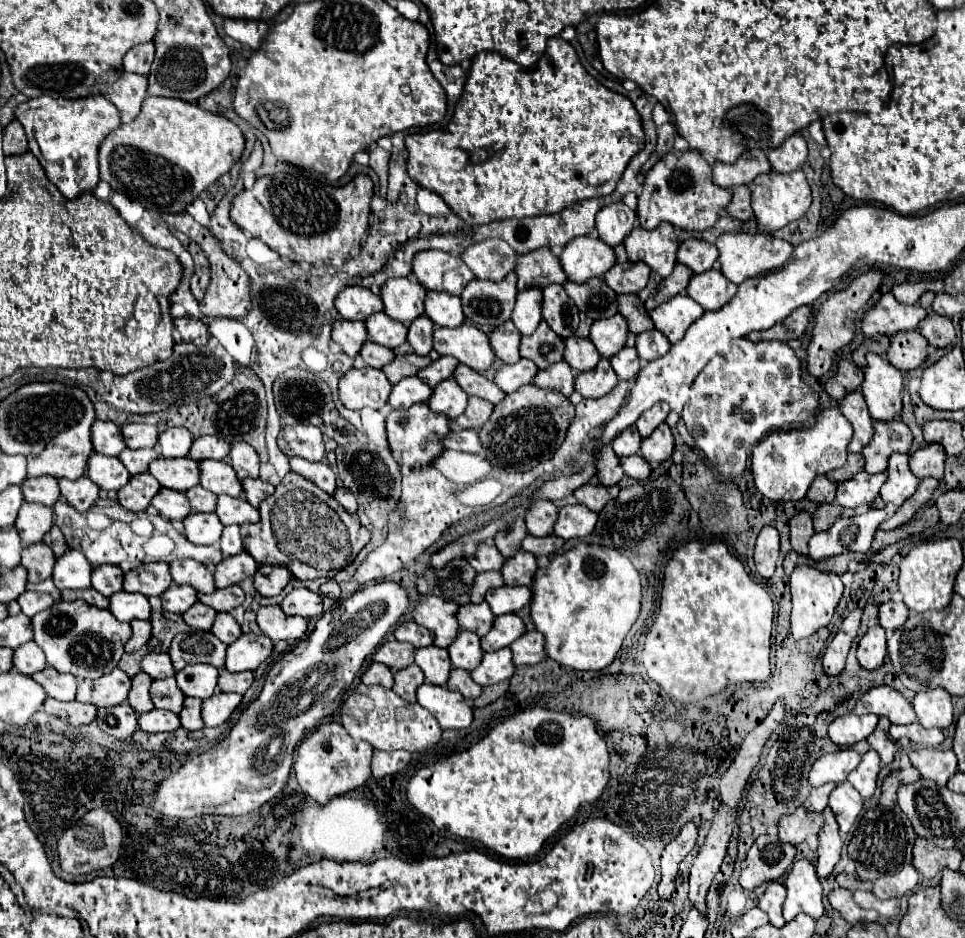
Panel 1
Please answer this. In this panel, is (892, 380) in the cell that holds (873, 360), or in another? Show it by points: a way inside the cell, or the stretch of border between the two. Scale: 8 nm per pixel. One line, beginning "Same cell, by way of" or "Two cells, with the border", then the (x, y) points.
Same cell, by way of (882, 371)

